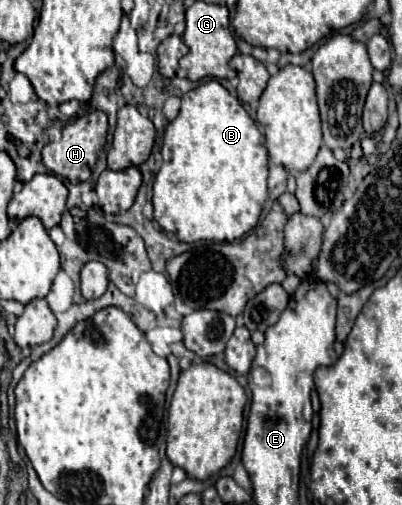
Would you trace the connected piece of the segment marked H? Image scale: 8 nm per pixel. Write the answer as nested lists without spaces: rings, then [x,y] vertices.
[[[92,110],[92,112],[76,118],[74,122],[70,122],[68,126],[64,126],[62,138],[58,142],[50,142],[50,144],[44,146],[44,150],[42,150],[42,162],[44,162],[44,166],[50,172],[54,172],[56,176],[68,178],[72,184],[88,180],[90,174],[92,174],[92,168],[96,166],[98,150],[104,146],[106,130],[108,130],[108,118],[100,110]]]

